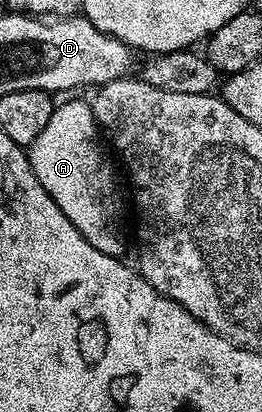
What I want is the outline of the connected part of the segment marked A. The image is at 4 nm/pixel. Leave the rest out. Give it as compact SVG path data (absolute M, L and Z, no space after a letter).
M82 100L59 103L48 126L40 130L36 142L28 145L30 165L40 178L40 186L48 190L52 202L64 210L68 222L84 234L96 250L109 256L125 257L126 236L122 233L122 188L114 164L98 145L100 129L94 120L94 110Z

